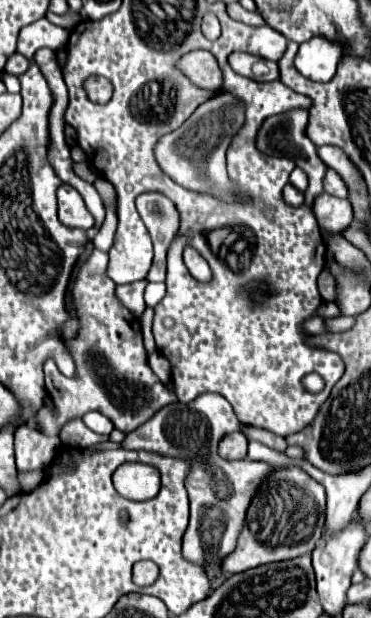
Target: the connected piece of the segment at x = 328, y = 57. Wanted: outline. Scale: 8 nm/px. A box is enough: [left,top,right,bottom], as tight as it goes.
[295,37,345,81]

